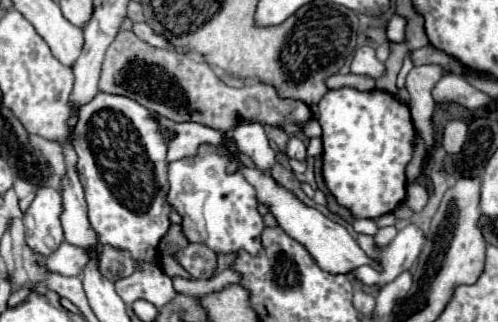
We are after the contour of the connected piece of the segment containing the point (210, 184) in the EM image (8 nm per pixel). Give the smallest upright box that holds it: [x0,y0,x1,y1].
[169,145,265,255]

